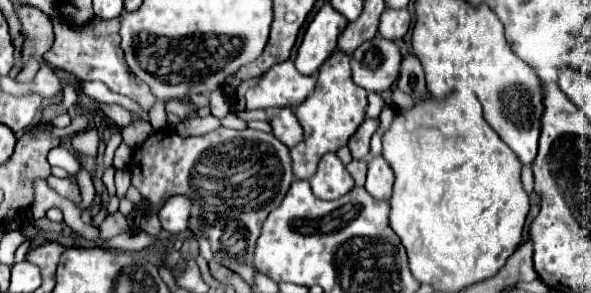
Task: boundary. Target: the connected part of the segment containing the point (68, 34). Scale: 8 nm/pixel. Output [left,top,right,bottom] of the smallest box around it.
[45,18,155,110]

